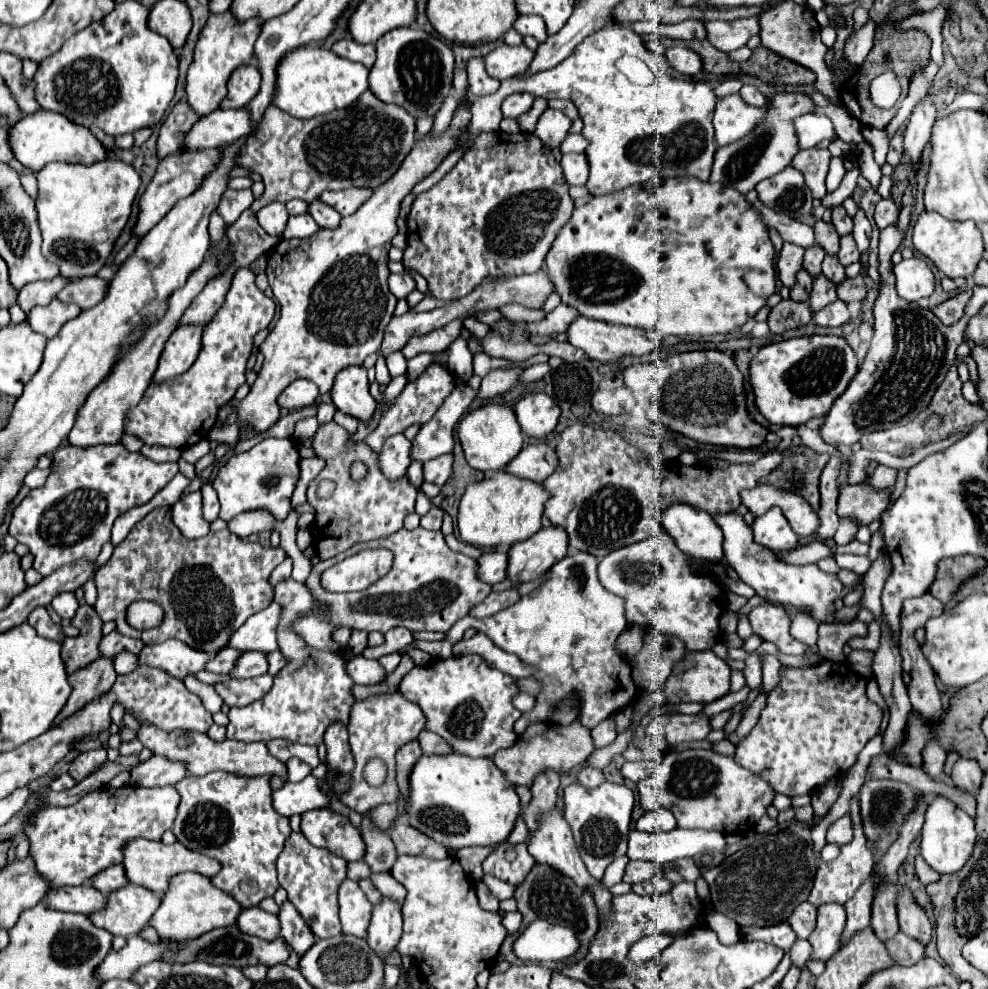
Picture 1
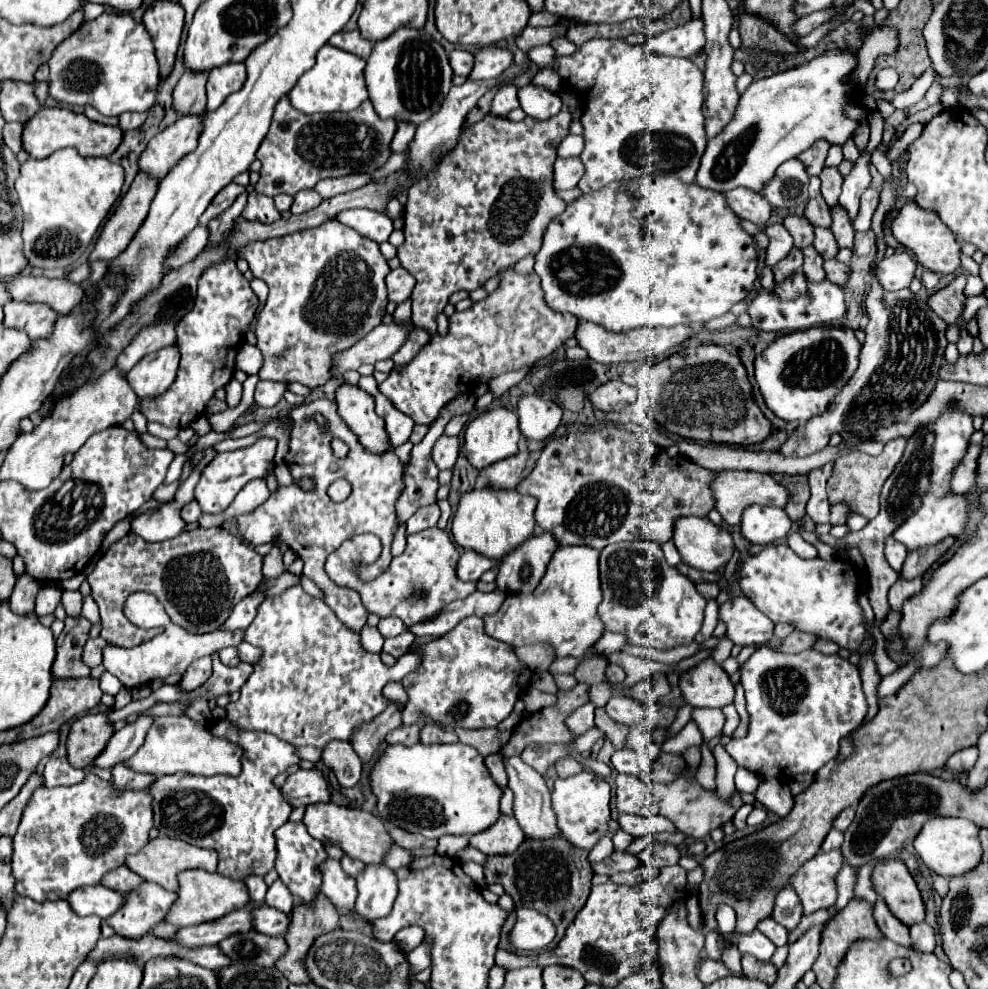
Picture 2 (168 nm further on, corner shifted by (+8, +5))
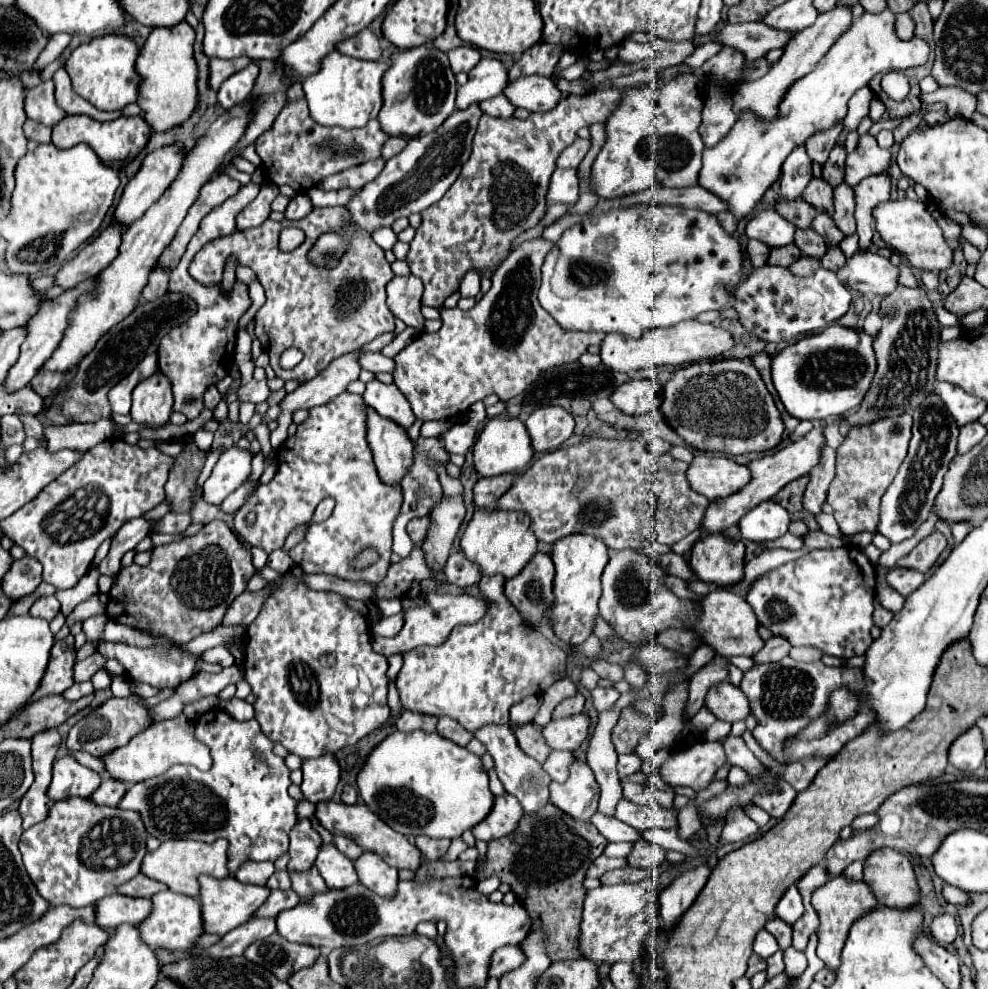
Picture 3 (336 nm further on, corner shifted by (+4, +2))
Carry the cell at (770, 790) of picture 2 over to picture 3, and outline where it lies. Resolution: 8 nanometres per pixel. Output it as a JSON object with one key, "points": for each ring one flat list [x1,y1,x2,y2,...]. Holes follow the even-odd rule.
{"points":[[782,780,780,784,778,784,778,788,776,788,776,792,772,790,772,794,768,796,758,796,756,800,758,800,758,806,762,808,762,810,766,810,772,818,782,818,784,814,786,814,786,810,792,806,792,802,794,802,794,798,796,798,796,790,786,782,786,780]]}

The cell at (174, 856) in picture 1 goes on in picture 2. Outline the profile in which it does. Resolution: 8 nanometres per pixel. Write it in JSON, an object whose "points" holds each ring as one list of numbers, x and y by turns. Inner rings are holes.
{"points":[[156,837,150,839,148,845,144,845,144,849,140,849,140,853,128,855,126,859,126,867,132,869,136,875,140,875,144,881,152,881,158,883,160,887,164,887,166,891,176,891,178,889,178,881,176,875,180,871,186,869,204,869,214,873,216,871,216,863,218,863,218,853,210,851,210,849,200,849,194,845,188,845,184,841,178,839,170,839,170,837]]}

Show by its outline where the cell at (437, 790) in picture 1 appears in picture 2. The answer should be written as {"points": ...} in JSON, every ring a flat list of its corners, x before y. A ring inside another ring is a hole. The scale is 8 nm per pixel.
{"points":[[388,745,384,755,376,761,372,771,372,791,378,797,378,813,384,821,406,829,410,833,420,833,428,839,440,839,442,835,476,835,490,829,500,817,500,797,502,789,490,777,484,757,470,745]]}

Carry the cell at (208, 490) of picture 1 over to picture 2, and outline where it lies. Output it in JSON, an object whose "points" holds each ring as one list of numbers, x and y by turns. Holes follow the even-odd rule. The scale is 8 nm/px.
{"points":[[192,499,192,501,182,509,182,519,186,519,186,523,198,521,200,515,202,515,202,511,200,511,200,505,196,505,196,499]]}

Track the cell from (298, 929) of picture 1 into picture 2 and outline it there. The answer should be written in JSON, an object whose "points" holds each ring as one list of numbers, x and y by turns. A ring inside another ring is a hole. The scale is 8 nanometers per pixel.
{"points":[[276,879,276,881,268,887,266,905,268,905,268,907,274,907,274,909,280,909,280,911,286,913,286,915,292,915,294,897,292,897,292,893,284,887,284,883,282,883,280,879]]}

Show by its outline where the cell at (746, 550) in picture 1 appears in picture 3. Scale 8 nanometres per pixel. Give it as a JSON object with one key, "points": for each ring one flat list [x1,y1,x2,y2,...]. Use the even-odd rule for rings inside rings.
{"points":[[850,546,850,550,812,550,810,554,756,578,746,596,746,602,752,606,758,622,774,636,786,638,792,646,812,646,824,654,848,660,852,656,862,656,868,644,872,644,870,628,874,626,874,588,876,568,858,546]]}

